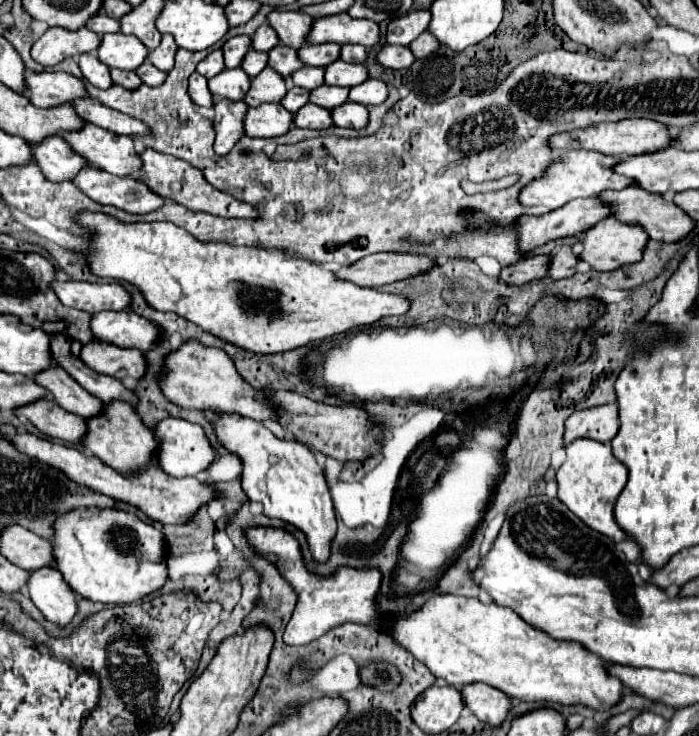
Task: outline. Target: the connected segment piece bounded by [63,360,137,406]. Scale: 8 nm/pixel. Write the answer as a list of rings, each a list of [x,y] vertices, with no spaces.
[[[69,360],[69,364],[65,364],[63,370],[69,372],[85,390],[101,396],[101,400],[105,400],[105,404],[109,404],[113,400],[123,400],[123,402],[129,402],[133,406],[137,404],[135,390],[125,388],[125,384],[113,376],[93,372],[81,360],[79,360],[79,364],[73,364],[73,360]]]

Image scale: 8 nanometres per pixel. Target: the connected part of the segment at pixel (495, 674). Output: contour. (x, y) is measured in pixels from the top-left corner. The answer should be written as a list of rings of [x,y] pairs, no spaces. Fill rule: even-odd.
[[[435,594],[423,608],[415,610],[405,622],[399,624],[395,636],[397,642],[405,644],[405,648],[409,648],[409,652],[413,652],[413,656],[417,656],[417,660],[421,660],[437,678],[443,678],[455,688],[483,682],[523,702],[555,702],[561,706],[581,704],[591,710],[611,708],[627,692],[625,684],[607,672],[607,662],[603,658],[577,642],[559,642],[547,634],[541,634],[541,630],[525,624],[525,620],[521,620],[511,608],[497,606],[495,602],[483,604],[477,598]]]

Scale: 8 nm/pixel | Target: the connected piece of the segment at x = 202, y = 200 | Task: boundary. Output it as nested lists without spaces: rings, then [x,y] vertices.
[[[147,148],[143,154],[139,154],[141,160],[143,160],[143,168],[139,172],[139,178],[141,182],[145,182],[151,190],[155,190],[159,196],[163,198],[169,198],[169,200],[175,200],[177,204],[189,208],[189,210],[199,210],[199,212],[207,212],[207,214],[213,214],[213,216],[221,216],[221,218],[249,218],[249,220],[257,220],[259,218],[259,212],[255,206],[247,204],[247,202],[241,202],[237,198],[233,198],[231,194],[227,192],[221,192],[217,188],[213,188],[205,178],[203,174],[191,166],[189,162],[183,162],[179,158],[173,158],[169,154],[161,154],[161,152],[155,152],[151,148]]]

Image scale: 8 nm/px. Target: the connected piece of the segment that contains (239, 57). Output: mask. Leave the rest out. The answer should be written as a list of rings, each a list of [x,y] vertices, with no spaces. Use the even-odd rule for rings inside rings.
[[[235,36],[225,42],[223,54],[225,54],[225,66],[227,68],[239,68],[245,54],[251,48],[251,38],[249,36]]]

